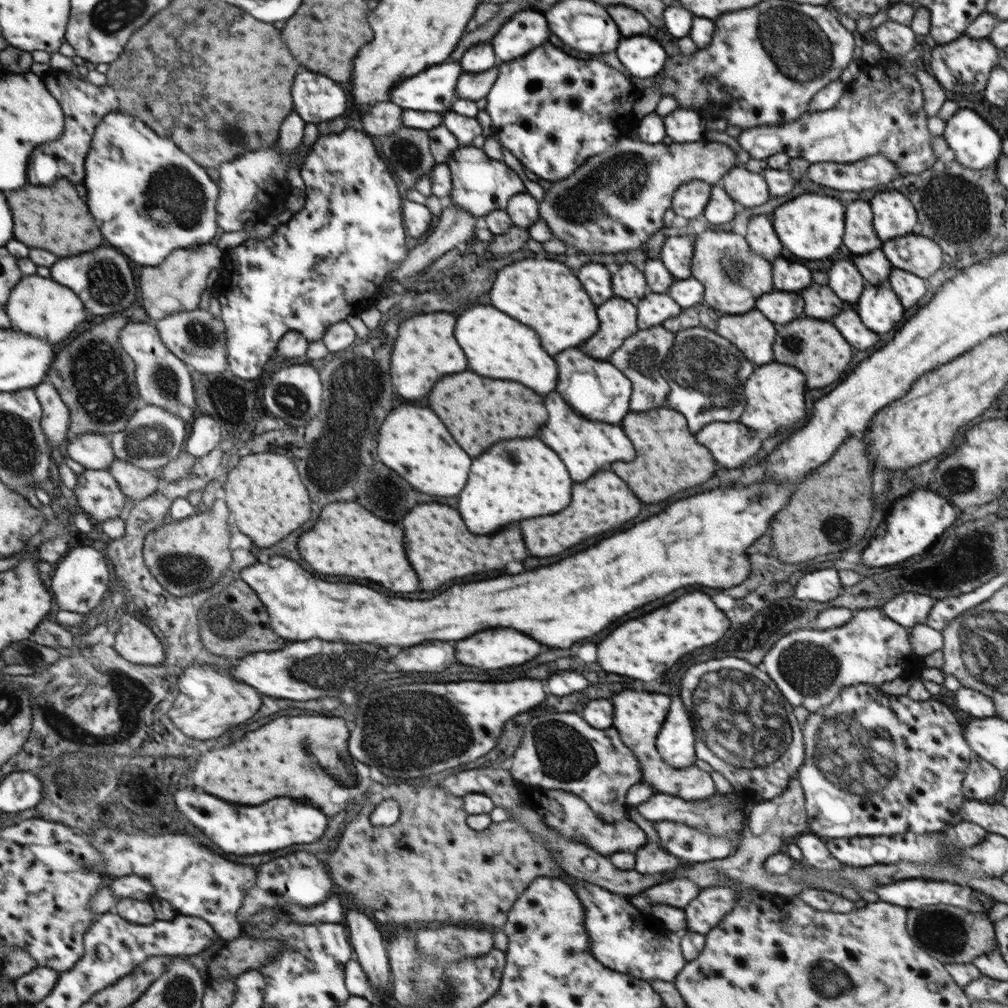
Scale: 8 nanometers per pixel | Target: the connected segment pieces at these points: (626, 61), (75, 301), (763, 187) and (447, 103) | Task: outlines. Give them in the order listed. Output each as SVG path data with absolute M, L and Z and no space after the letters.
M656 34L648 36L632 36L624 38L618 46L618 58L624 68L636 78L652 78L663 70L671 53L669 48L662 48L656 40L661 40Z
M26 276L12 290L5 311L17 330L58 346L58 342L68 338L70 332L84 320L88 312L84 310L84 305L84 301L80 300L71 288L48 278Z
M741 165L731 168L719 184L738 206L742 204L746 208L756 208L768 200L769 190L765 178Z
M444 61L406 82L396 84L394 92L389 95L393 103L403 109L444 114L458 99L457 82L462 73L459 62Z

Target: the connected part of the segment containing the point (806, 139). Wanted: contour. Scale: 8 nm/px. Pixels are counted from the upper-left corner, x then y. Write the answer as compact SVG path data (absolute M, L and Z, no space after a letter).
M882 58L873 65L862 63L856 82L846 84L842 98L834 108L820 112L809 110L788 124L749 128L736 140L752 159L764 161L772 154L785 152L790 159L803 159L810 164L850 164L875 154L883 154L902 174L918 174L929 169L938 160L930 146L932 136L928 129L928 114L924 110L924 93L919 80L897 61Z

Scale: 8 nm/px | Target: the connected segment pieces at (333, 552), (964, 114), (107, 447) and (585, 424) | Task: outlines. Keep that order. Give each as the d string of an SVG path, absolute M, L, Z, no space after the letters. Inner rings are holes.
M332 502L322 510L316 526L300 536L298 550L316 572L370 580L394 592L416 592L418 578L408 564L402 540L404 532L400 528L376 516L370 518L370 512L360 504ZM368 526L372 526L372 530L368 530Z
M961 108L946 121L943 138L954 150L956 161L966 168L982 170L1001 154L1002 138L976 111Z
M86 433L70 437L66 448L68 456L86 469L108 469L115 459L115 452L108 435Z
M550 392L544 398L544 404L548 410L548 422L540 428L538 438L546 446L550 446L554 452L558 452L558 456L566 464L574 482L588 480L592 474L596 474L606 464L612 464L618 460L622 460L622 462L634 460L636 452L632 448L632 442L626 438L626 434L618 426L584 420L582 416L572 412L572 408L562 400L562 396L558 392Z

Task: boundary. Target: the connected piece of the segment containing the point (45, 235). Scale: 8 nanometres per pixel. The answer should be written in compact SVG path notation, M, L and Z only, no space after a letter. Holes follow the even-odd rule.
M61 178L54 188L46 186L26 186L22 192L10 192L10 208L14 208L14 220L18 220L18 236L16 240L24 242L26 246L32 248L42 248L48 250L60 258L76 256L80 252L90 252L98 246L102 246L104 238L100 236L100 230L94 224L94 218L88 210L88 206L82 202L78 196L75 185L68 182L68 179ZM24 210L34 210L34 218L24 224ZM42 212L42 214L36 214ZM42 230L42 232L40 232Z

